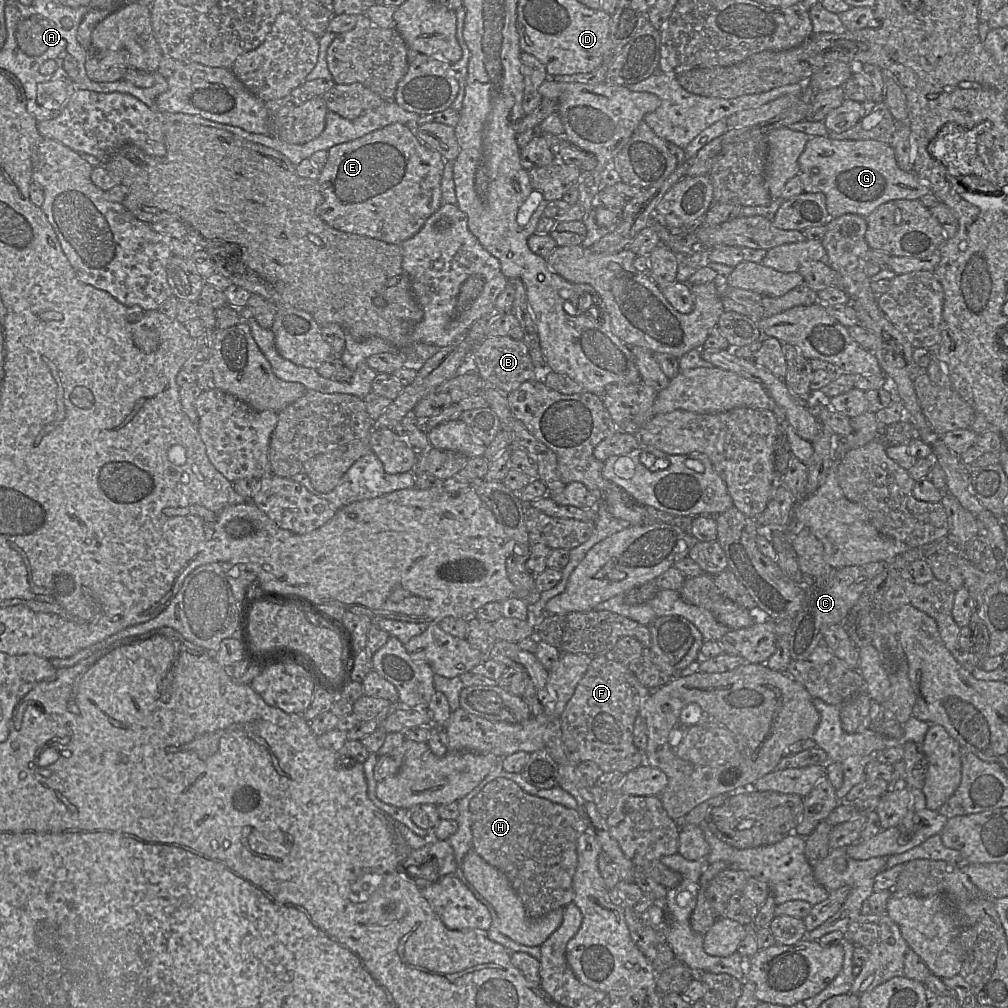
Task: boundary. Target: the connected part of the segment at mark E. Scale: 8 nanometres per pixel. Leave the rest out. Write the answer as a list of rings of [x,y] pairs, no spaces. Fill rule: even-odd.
[[[389,124],[358,139],[335,145],[327,152],[326,163],[317,179],[323,196],[319,216],[337,230],[401,245],[417,234],[443,203],[441,178],[446,160],[421,142],[411,125]]]

